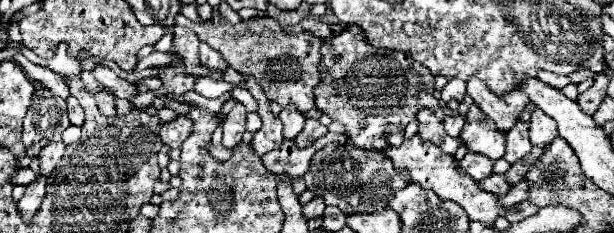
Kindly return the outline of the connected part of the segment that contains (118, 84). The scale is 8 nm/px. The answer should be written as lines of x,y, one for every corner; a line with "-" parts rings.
95,67
93,69
93,75
99,83
105,85
107,91
111,91
115,97
121,97
121,99
131,99
135,93
137,93
137,87
127,83
123,77
119,77
113,69
109,67

